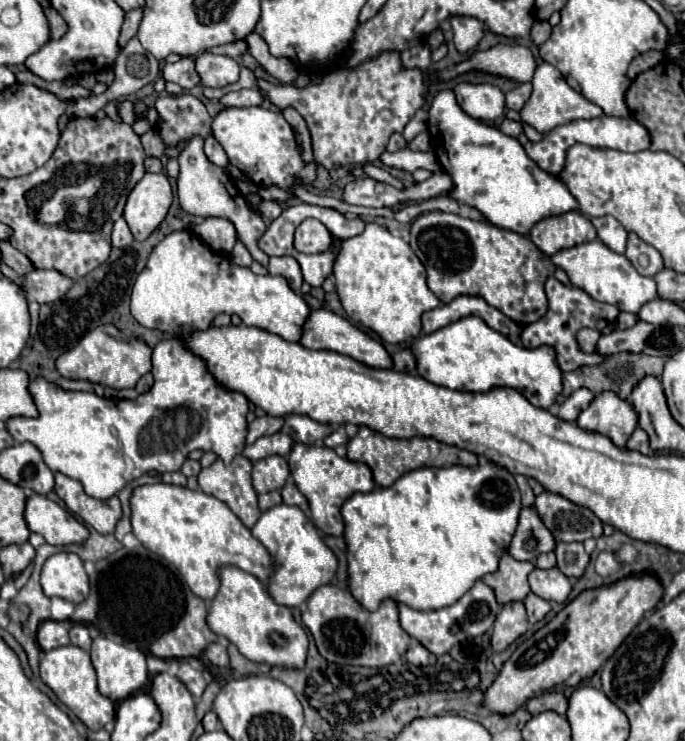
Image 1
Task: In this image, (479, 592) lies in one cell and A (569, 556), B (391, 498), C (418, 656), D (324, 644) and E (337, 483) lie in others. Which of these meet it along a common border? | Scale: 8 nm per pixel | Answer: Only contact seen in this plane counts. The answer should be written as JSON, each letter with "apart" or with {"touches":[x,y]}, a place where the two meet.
{"A":"apart","B":{"touches":[438,608]},"C":{"touches":[426,647]},"D":{"touches":[401,624]},"E":"apart"}

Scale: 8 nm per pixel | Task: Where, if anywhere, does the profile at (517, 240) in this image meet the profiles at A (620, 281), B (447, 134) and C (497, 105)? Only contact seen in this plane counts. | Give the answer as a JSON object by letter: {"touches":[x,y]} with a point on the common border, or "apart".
{"A":{"touches":[551,262]},"B":{"touches":[507,229]},"C":"apart"}

